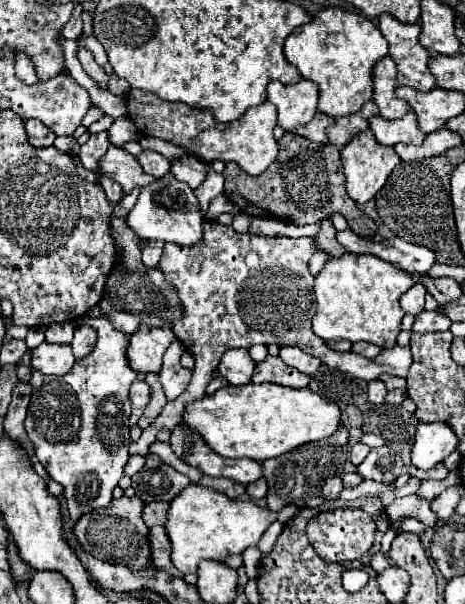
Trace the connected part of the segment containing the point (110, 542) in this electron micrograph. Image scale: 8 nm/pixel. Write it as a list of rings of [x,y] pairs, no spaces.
[[[122,497],[112,499],[110,505],[102,507],[102,511],[90,511],[82,515],[82,519],[74,525],[74,533],[82,547],[92,553],[96,559],[106,563],[124,565],[130,571],[146,571],[154,569],[152,565],[152,549],[150,549],[150,529],[142,519],[144,501],[138,497]]]

